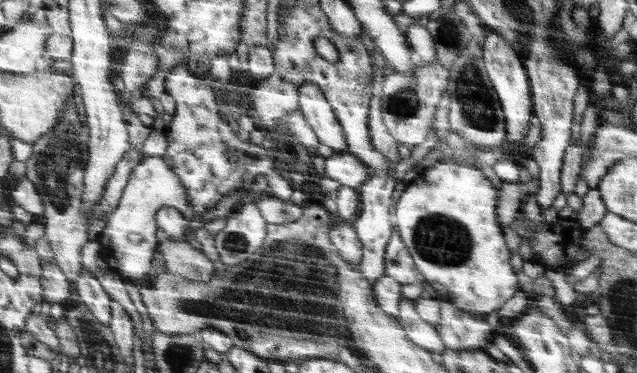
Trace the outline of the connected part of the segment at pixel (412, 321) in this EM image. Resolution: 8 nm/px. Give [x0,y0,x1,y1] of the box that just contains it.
[398,299,445,353]

